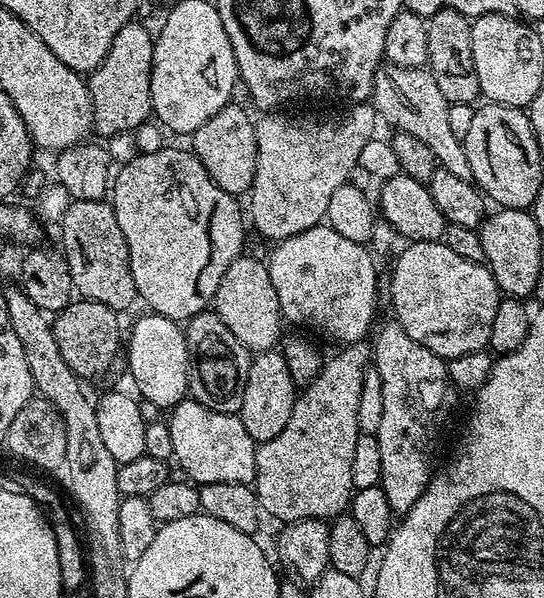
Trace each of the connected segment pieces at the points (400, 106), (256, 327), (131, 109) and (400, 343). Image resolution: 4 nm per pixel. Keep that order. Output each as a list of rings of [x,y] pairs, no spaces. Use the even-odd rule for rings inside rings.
[[[383,63],[376,71],[370,102],[383,123],[385,121],[395,131],[411,134],[426,142],[434,151],[439,167],[449,170],[462,181],[473,181],[464,143],[454,138],[454,130],[450,127],[450,104],[443,97],[438,82],[434,81],[431,69]]]
[[[242,254],[230,262],[230,270],[222,274],[214,311],[220,315],[222,322],[226,322],[230,334],[234,334],[238,342],[242,342],[253,353],[266,352],[275,349],[282,336],[278,294],[274,294],[274,282],[270,282],[267,263],[248,255]]]
[[[139,22],[122,26],[114,34],[112,49],[87,77],[90,120],[98,131],[109,138],[120,133],[135,133],[152,116],[150,70],[154,58],[153,36]]]
[[[398,322],[391,323],[375,333],[374,371],[382,378],[382,422],[374,435],[382,454],[379,484],[393,513],[402,516],[424,493],[434,474],[432,443],[452,412],[458,390],[448,376],[445,357],[414,342]]]

